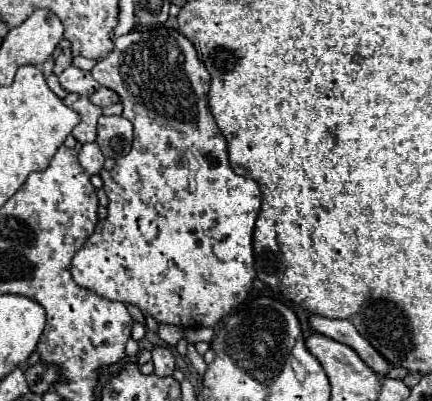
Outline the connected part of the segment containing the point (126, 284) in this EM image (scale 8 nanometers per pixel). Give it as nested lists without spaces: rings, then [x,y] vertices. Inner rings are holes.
[[[153,29],[153,31],[129,31],[127,35],[121,35],[115,39],[115,49],[109,57],[97,61],[97,65],[91,69],[93,79],[115,91],[123,103],[123,117],[129,119],[133,123],[133,147],[129,151],[129,155],[121,157],[115,167],[111,171],[101,171],[101,179],[103,179],[103,189],[109,197],[109,215],[107,219],[99,221],[95,227],[95,233],[85,241],[83,249],[77,251],[77,255],[73,257],[73,267],[71,267],[71,275],[75,279],[77,285],[109,299],[109,301],[119,301],[125,305],[135,305],[139,307],[145,315],[151,315],[157,323],[171,323],[171,325],[179,325],[179,327],[189,327],[189,325],[201,325],[201,327],[213,327],[217,321],[221,321],[225,315],[231,313],[231,309],[235,309],[237,305],[241,305],[251,287],[253,287],[253,279],[255,279],[255,267],[253,267],[253,227],[255,227],[255,219],[259,215],[261,209],[261,191],[259,185],[253,179],[245,179],[237,173],[233,173],[233,169],[229,167],[229,155],[227,155],[227,141],[223,137],[223,133],[219,131],[211,111],[209,111],[209,103],[207,103],[207,93],[209,93],[209,85],[211,85],[211,75],[205,69],[205,65],[199,61],[197,51],[193,47],[193,43],[177,29]],[[189,153],[197,159],[199,169],[191,175],[189,169]]]

